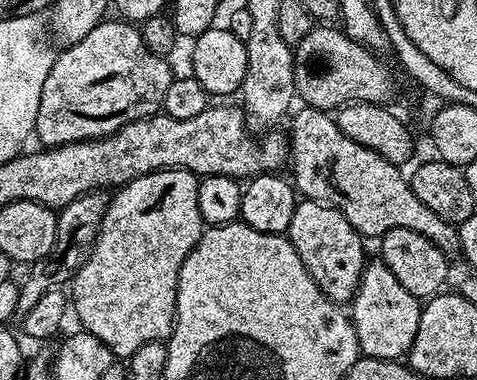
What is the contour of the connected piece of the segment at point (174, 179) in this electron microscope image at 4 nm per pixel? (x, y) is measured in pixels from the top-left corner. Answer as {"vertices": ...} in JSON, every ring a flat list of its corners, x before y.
{"vertices":[[160,169,157,173,147,173,141,177,136,177,126,185,121,185,115,190,116,198,113,196,108,203,108,210,104,213,104,218,100,220,100,234,96,236,96,241,92,245,88,258,80,265,76,276,70,282,70,305,74,310,74,317,80,320,79,328,83,332,94,335,102,342,113,355,120,359,126,359,142,343,151,341,167,342,172,335,172,326,176,324,176,288,178,287,178,275,182,263,190,255,190,251,200,241,200,236,204,234,205,223,202,215,198,211,198,187,200,181,197,174,191,173,188,169]]}

